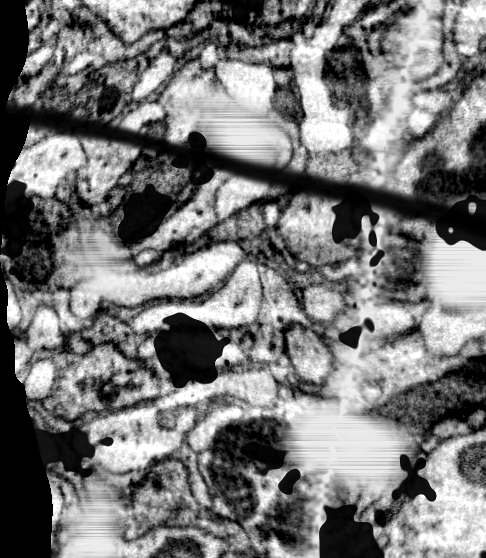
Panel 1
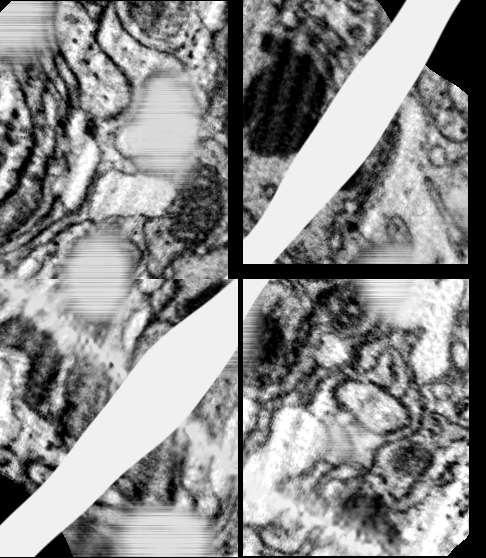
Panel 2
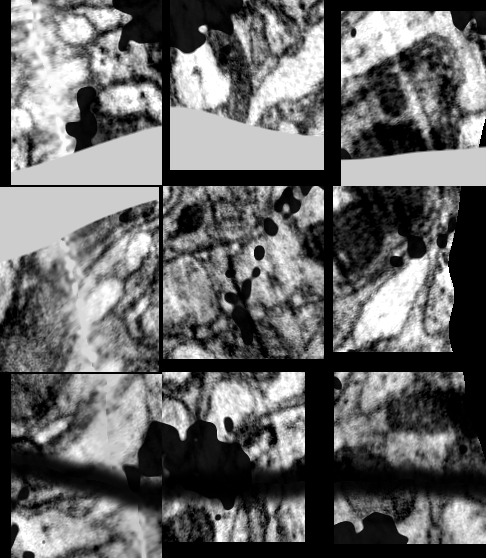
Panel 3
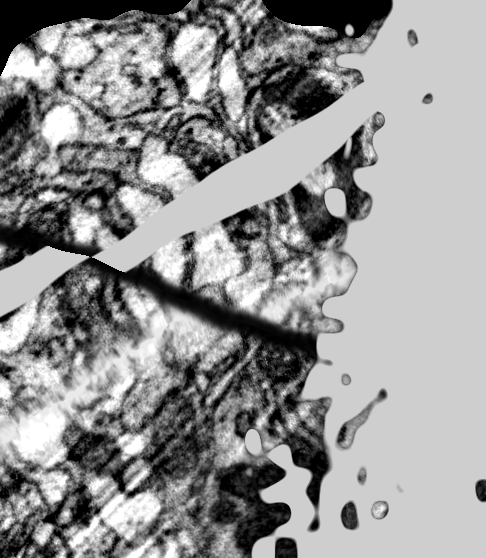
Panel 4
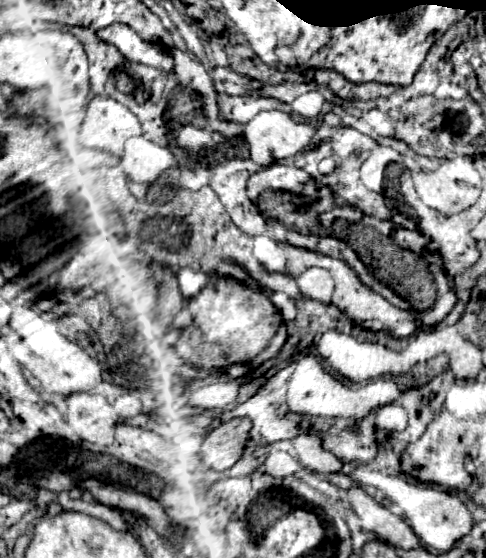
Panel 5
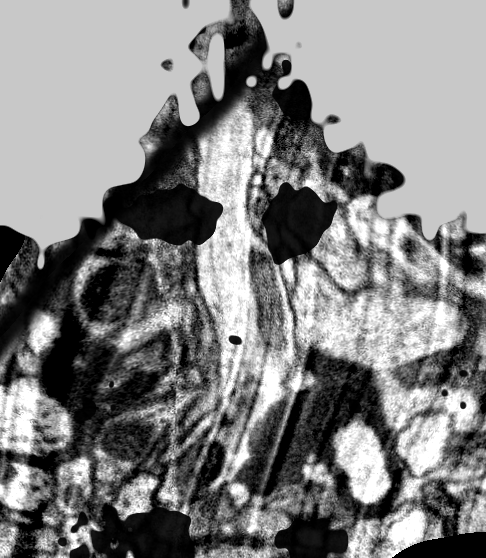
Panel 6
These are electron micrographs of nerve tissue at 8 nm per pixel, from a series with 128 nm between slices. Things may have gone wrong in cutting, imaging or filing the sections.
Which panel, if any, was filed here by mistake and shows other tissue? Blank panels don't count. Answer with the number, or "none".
6

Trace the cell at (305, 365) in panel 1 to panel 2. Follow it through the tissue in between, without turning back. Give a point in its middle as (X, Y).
(374, 407)

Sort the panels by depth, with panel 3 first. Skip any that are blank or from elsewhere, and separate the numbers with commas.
3, 1, 5, 4, 2

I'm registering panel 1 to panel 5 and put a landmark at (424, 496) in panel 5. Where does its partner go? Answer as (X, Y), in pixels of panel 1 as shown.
(131, 421)

